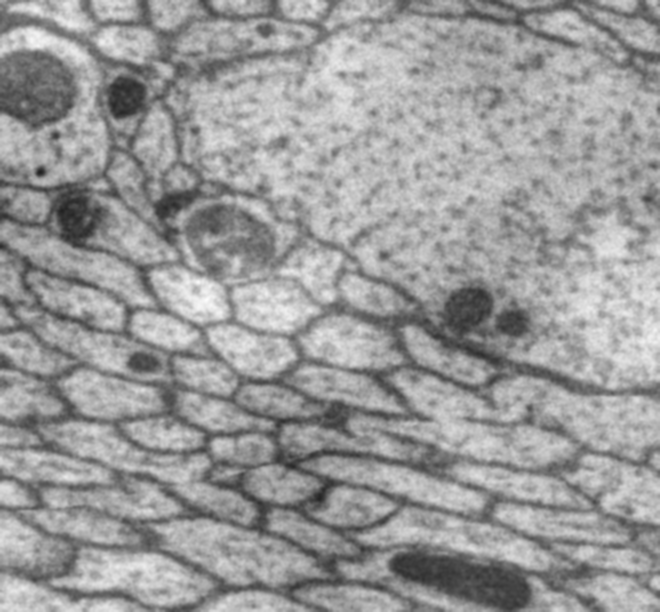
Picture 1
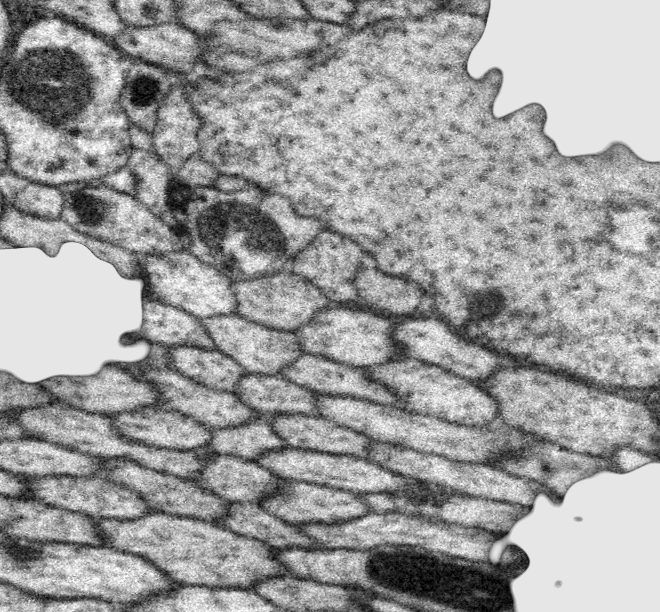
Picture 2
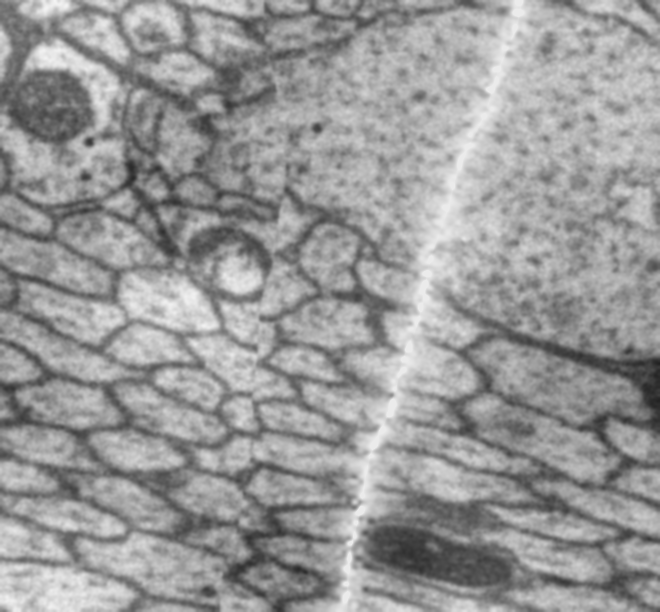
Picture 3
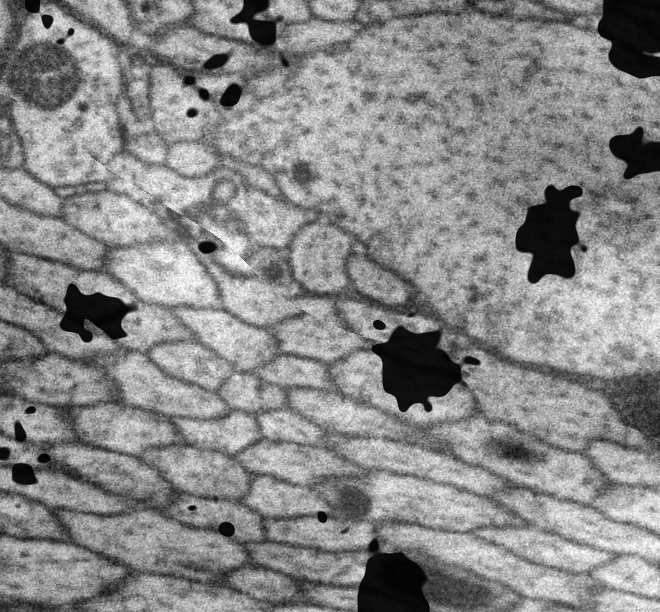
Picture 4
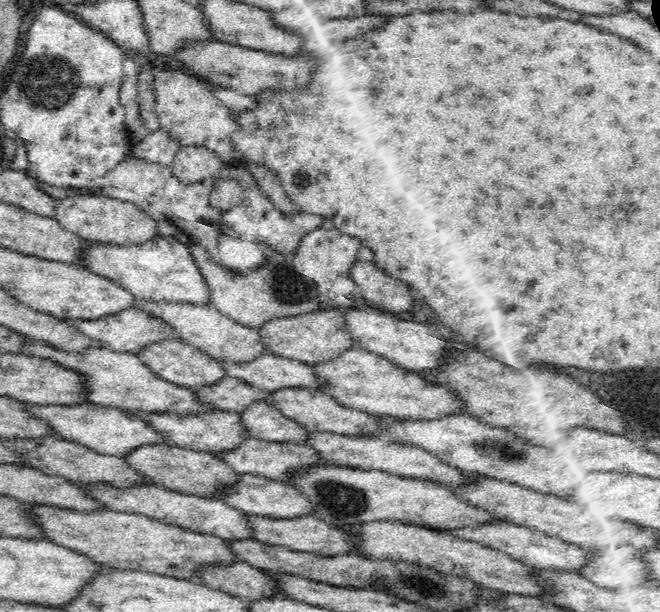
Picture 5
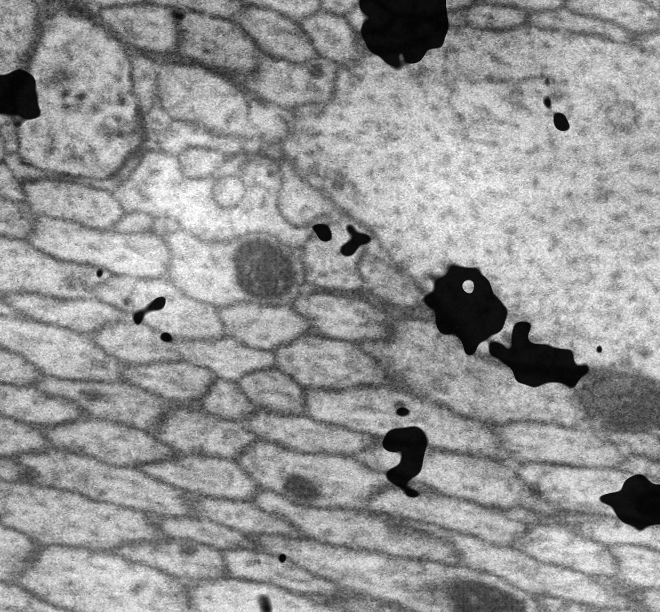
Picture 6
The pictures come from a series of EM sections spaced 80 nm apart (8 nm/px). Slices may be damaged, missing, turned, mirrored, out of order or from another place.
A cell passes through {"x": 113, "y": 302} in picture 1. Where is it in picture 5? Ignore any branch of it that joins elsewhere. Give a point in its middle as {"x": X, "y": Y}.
{"x": 70, "y": 292}

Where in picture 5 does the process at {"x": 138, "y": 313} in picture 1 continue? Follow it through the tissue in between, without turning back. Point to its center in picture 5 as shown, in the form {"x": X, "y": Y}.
{"x": 133, "y": 331}

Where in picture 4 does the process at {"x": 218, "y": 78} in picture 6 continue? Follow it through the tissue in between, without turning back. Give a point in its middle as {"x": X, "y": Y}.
{"x": 179, "y": 113}

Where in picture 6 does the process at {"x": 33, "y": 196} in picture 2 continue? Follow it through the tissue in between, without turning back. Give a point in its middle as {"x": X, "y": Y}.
{"x": 0, "y": 178}

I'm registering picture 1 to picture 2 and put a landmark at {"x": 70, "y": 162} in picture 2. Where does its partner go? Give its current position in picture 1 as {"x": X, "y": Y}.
{"x": 53, "y": 164}

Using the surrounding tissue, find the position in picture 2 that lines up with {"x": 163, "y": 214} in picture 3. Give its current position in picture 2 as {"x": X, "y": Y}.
{"x": 165, "y": 190}

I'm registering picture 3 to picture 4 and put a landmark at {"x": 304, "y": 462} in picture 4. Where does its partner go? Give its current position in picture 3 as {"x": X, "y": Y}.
{"x": 292, "y": 448}

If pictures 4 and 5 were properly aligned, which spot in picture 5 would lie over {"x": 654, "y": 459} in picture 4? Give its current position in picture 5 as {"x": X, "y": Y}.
{"x": 650, "y": 451}

